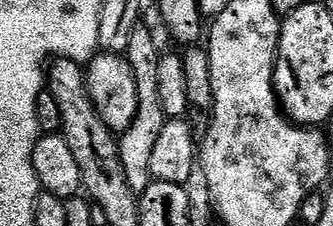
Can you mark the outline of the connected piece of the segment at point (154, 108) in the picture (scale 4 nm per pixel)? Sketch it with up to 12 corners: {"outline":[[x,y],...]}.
{"outline":[[146,24],[125,51],[137,108],[118,135],[125,180],[149,188],[164,116],[157,92],[161,49]]}

